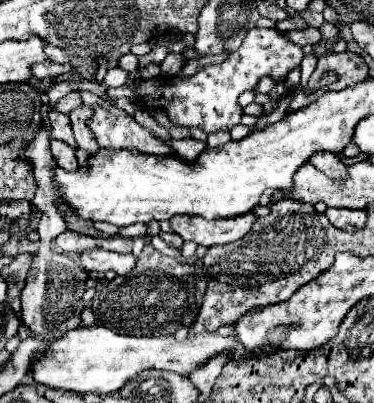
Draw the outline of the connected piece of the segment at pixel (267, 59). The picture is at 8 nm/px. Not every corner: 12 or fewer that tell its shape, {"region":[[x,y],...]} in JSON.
{"region":[[253,28],[225,62],[157,78],[139,96],[175,126],[205,134],[241,122],[239,94],[275,82],[305,52]]}

